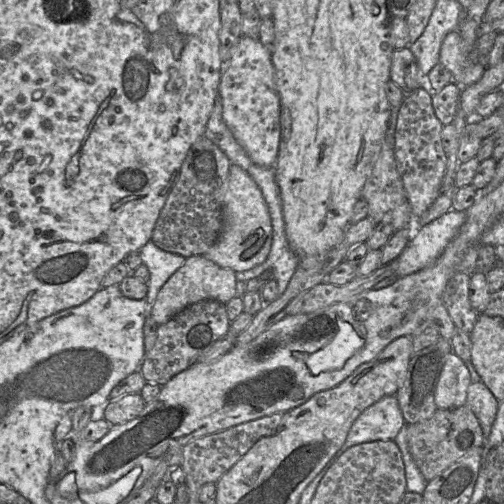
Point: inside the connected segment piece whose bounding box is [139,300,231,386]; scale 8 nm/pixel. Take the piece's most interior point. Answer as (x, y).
(180, 342)

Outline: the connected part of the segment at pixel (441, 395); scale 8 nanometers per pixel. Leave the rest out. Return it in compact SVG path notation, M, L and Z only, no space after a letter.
M453 352L449 353L445 358L434 392L437 409L464 406L470 384L470 374L464 362Z

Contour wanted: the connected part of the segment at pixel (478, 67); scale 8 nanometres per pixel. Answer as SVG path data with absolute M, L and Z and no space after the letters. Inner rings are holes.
M458 30L449 32L442 42L439 56L439 63L451 72L453 76L452 83L456 83L460 86L460 92L461 87L467 87L478 82L482 78L483 73L486 69L486 67L480 63L473 63L469 59L469 55L463 53L462 43L463 40Z

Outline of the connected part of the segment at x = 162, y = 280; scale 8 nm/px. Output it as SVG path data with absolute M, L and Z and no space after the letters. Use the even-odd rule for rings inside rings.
M151 240L140 249L140 254L143 264L147 266L150 272L145 299L149 306L153 306L162 286L183 266L186 258L158 248Z

